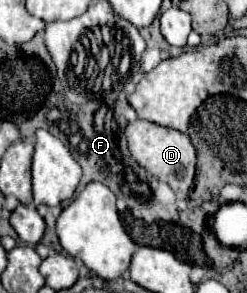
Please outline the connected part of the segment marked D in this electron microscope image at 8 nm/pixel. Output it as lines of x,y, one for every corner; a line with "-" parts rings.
136,119
126,127
126,139
134,161
156,179
168,183
178,199
186,199
194,181
194,169
196,169
196,151
190,143
190,137
186,133
178,133
176,129
168,129
150,121

